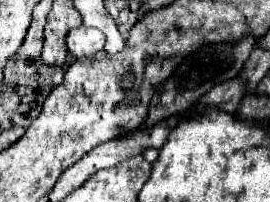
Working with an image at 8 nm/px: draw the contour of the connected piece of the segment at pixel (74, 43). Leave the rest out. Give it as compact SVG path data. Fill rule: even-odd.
M79 26L67 34L67 48L75 58L91 58L105 46L105 36L97 28Z

